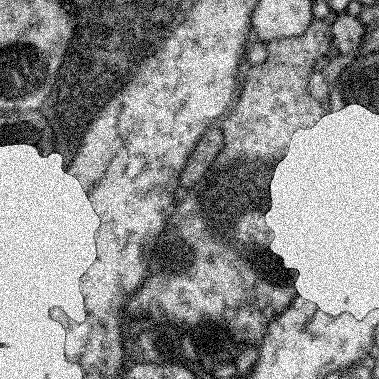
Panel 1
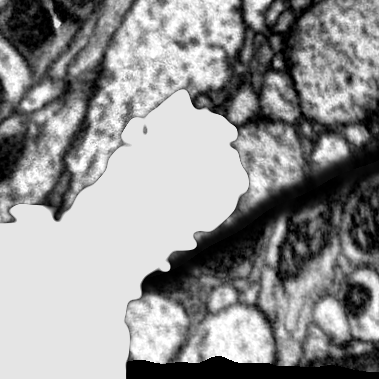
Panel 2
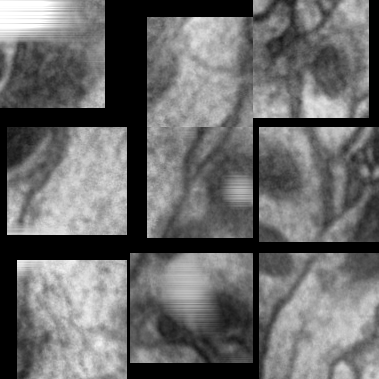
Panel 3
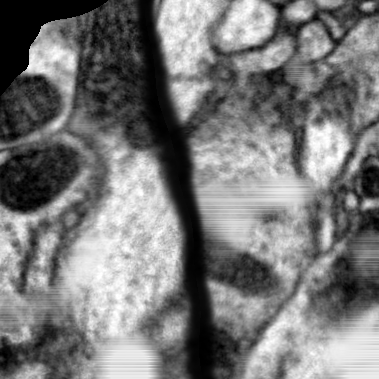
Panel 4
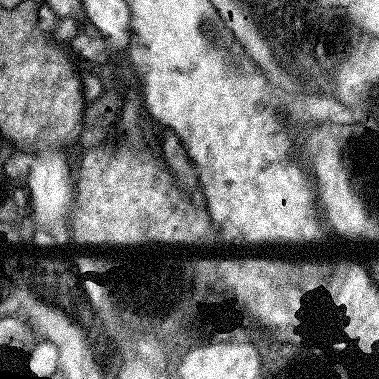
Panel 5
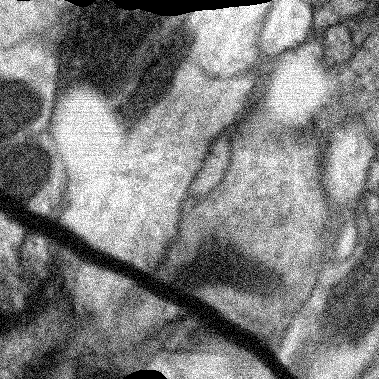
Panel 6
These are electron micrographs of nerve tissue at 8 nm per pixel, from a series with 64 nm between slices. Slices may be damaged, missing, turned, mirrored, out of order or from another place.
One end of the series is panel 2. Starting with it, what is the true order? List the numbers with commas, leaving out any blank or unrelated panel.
2, 5, 6, 4, 3, 1

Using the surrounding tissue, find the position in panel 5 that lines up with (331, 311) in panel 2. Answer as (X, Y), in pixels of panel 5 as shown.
(44, 354)

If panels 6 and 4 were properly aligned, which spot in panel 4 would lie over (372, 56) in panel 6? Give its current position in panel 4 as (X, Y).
(352, 51)

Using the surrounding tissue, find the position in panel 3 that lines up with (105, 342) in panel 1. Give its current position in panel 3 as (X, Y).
(122, 353)

